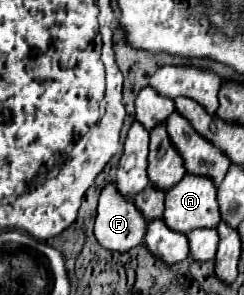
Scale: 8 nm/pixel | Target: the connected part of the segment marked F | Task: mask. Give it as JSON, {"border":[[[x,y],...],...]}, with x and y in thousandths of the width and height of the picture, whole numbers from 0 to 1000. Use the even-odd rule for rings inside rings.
{"border":[[[439,620],[406,661],[389,736],[389,803],[447,851],[529,851],[586,817],[602,749],[570,729],[553,688],[480,647],[471,620]]]}

